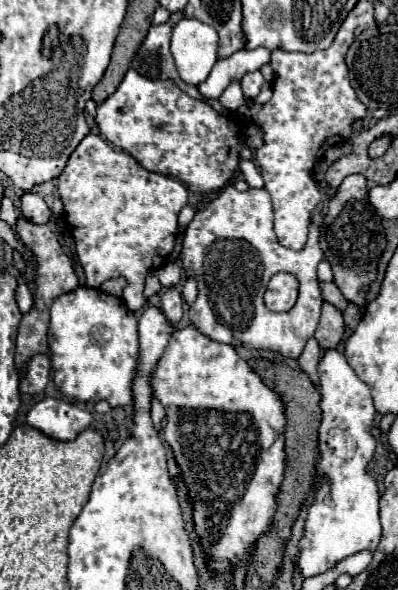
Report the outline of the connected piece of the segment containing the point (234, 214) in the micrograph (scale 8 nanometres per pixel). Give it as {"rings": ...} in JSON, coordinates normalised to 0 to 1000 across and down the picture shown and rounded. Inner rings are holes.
{"rings":[[[573,314],[518,354],[492,358],[467,385],[452,429],[467,466],[497,480],[497,507],[477,520],[477,544],[548,581],[673,592],[749,608],[764,581],[794,561],[809,524],[804,480],[794,473],[794,449],[809,439],[804,392],[784,378],[769,415],[739,425],[698,412],[683,368],[683,341],[668,320],[603,327],[588,314]],[[704,459],[744,466],[754,480],[749,510],[724,531],[673,527],[658,507],[668,480]]]}

